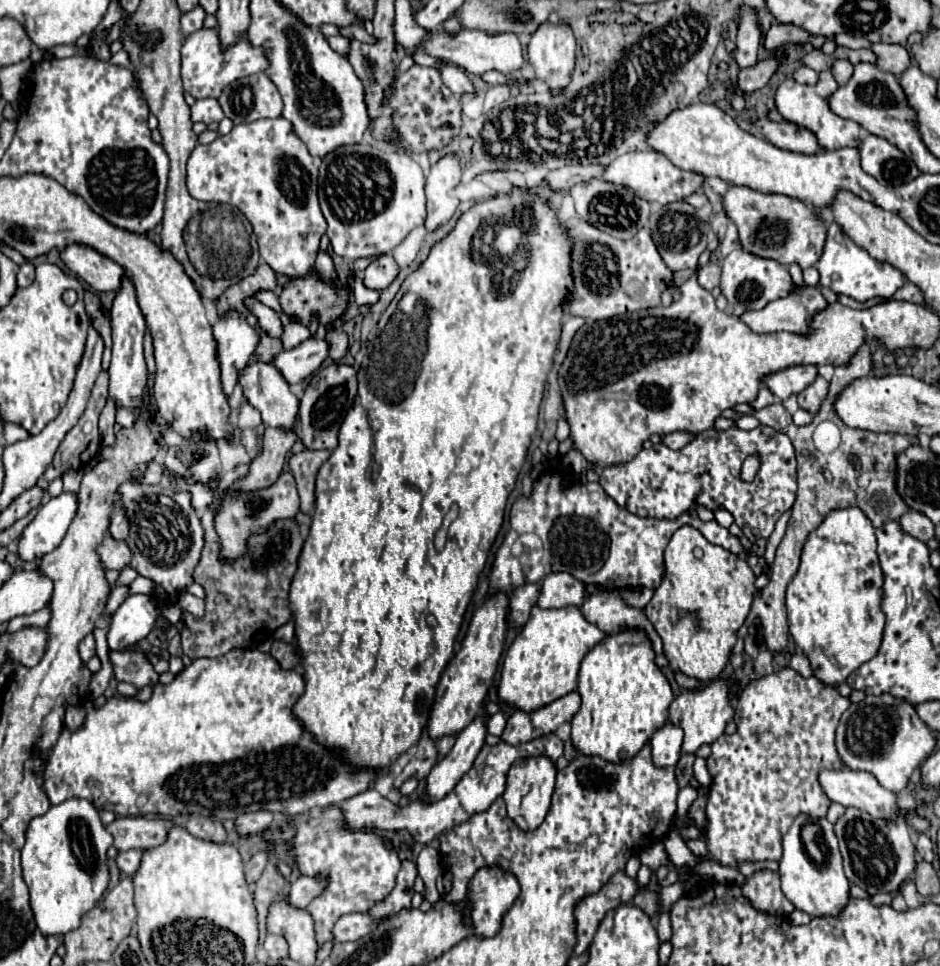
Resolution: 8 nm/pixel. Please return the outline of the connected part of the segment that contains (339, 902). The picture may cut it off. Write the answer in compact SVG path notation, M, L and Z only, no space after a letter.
M338 806L324 808L318 816L296 816L296 836L292 840L292 854L296 856L302 874L314 876L324 874L330 878L328 888L308 904L308 912L314 918L316 942L324 946L332 942L332 926L336 920L350 912L366 912L374 902L386 898L400 870L400 860L396 850L388 850L382 838L374 832L350 832L342 826L342 810Z

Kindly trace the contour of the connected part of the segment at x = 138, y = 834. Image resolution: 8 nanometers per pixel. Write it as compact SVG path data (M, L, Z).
M144 816L132 818L116 818L112 824L106 826L106 830L114 836L114 848L118 852L124 850L148 850L154 846L160 846L166 840L166 832L170 830L172 822L166 820L150 820Z

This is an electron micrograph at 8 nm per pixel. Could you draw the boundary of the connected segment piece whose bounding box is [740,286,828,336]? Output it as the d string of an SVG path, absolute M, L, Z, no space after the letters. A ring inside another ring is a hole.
M802 286L796 288L790 296L770 302L766 308L758 312L746 312L740 316L750 330L758 334L770 332L792 332L792 334L812 334L812 318L816 312L828 306L826 298L820 294L818 288Z

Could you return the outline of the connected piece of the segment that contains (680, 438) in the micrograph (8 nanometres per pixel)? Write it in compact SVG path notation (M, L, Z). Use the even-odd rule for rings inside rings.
M672 432L672 434L662 436L662 444L668 446L670 450L680 450L680 448L684 448L692 438L694 438L694 436L688 434L688 432Z

